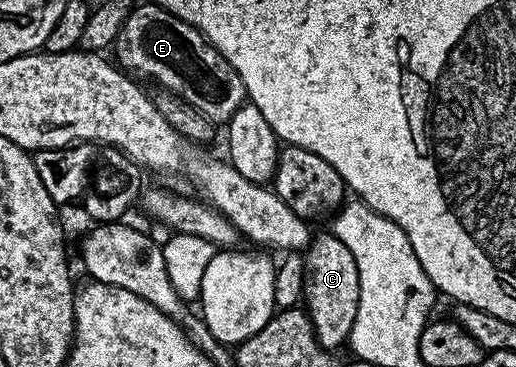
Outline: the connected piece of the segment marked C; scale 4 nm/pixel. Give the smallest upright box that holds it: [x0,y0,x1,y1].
[303,231,360,351]

